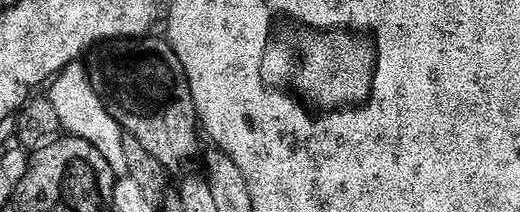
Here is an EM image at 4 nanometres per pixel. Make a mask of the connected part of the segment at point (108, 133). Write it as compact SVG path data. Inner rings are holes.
M78 61L69 62L61 68L60 73L58 73L51 82L51 85L53 85L50 92L48 92L48 98L56 109L58 119L61 121L63 130L69 136L86 140L96 151L98 151L100 155L102 155L104 159L106 159L107 163L110 164L113 174L117 177L125 176L127 174L127 165L126 158L122 151L122 141L125 133L120 124L110 115L108 111L106 111L105 105L93 89L87 68L85 66L83 68L80 64L81 62Z

